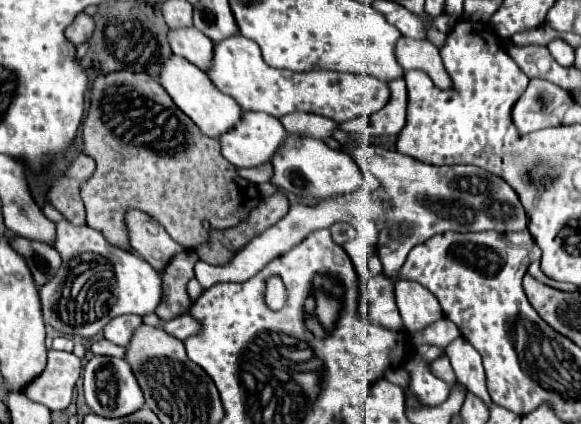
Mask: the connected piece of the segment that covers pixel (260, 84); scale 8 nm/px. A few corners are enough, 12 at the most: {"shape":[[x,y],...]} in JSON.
{"shape":[[242,35],[214,45],[208,77],[242,111],[346,121],[380,111],[368,75],[274,69]]}

